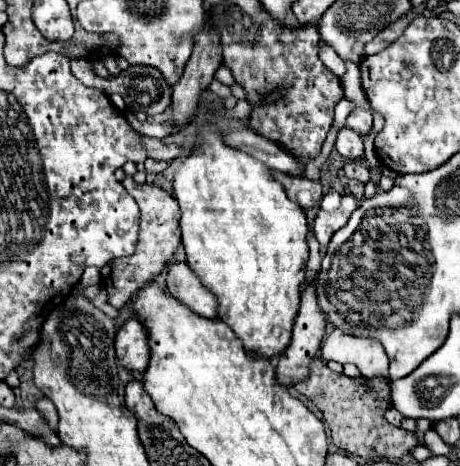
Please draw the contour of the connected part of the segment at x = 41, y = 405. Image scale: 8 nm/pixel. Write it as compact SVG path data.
M42 398L42 400L38 400L38 404L36 404L36 408L40 410L40 414L48 420L48 424L56 430L56 422L58 422L58 416L56 416L56 410L54 410L54 406L52 406L52 402L48 400L48 398Z

